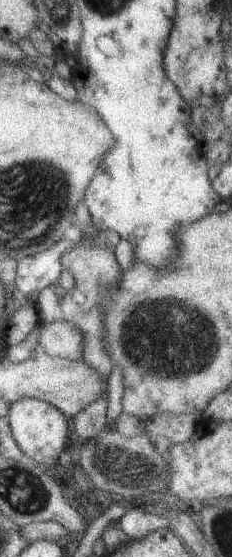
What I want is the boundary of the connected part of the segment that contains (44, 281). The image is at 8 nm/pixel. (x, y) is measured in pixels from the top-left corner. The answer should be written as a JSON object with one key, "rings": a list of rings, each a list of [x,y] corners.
{"rings":[[[59,242],[45,251],[20,259],[16,268],[17,289],[22,291],[27,297],[32,291],[41,291],[57,285],[61,272],[64,270],[61,255],[67,248],[67,243],[69,242]]]}

